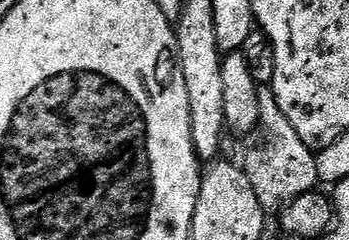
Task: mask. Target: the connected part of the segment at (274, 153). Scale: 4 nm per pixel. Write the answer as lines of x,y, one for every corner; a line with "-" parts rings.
259,85
257,91
259,115
259,135
263,139
257,149
251,150
245,161
244,171
249,177
259,205
266,214
282,212
287,206
303,194
314,192
320,184
317,175
317,161
314,150
302,142
293,125
286,119
285,113
277,105
271,85

